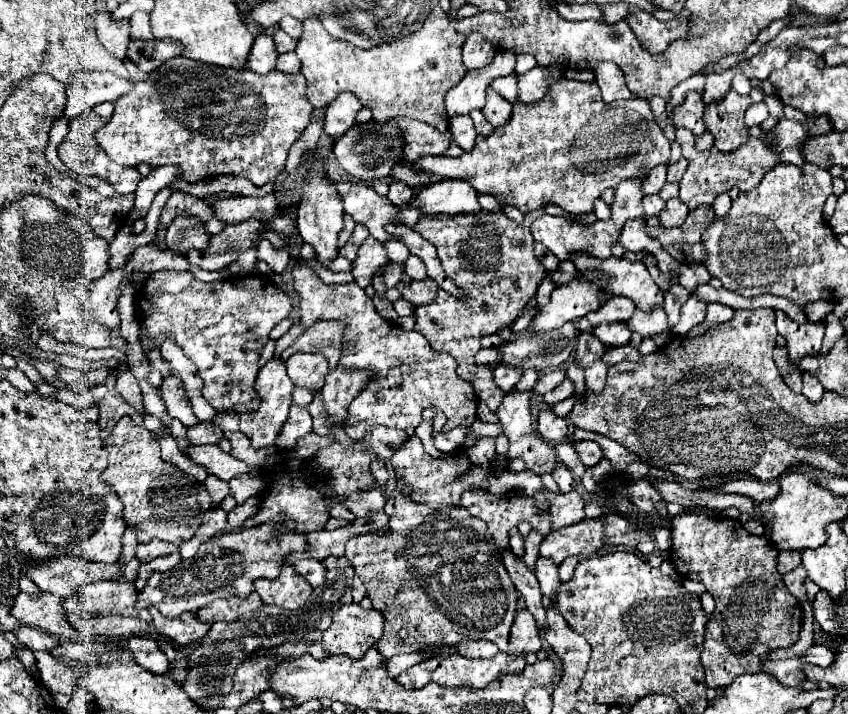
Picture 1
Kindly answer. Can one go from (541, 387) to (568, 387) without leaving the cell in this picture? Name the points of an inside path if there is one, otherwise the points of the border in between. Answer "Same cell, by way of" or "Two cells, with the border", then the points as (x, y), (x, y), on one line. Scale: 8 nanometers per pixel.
Two cells, with the border (542, 395), (547, 394), (550, 390), (553, 390), (554, 388), (557, 388), (567, 377)

